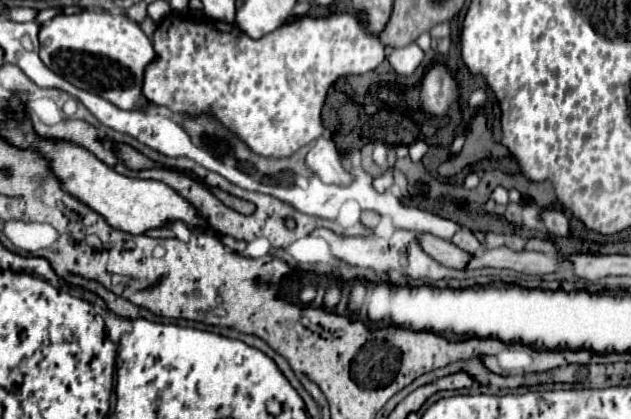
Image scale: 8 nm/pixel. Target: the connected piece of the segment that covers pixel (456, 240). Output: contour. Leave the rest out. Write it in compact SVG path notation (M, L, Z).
M467 228L459 230L459 232L451 238L451 242L453 242L455 246L463 248L465 252L479 252L479 250L481 250L481 244L479 244L479 242L477 242L477 238L473 236L473 232L471 232L471 230L467 230Z

